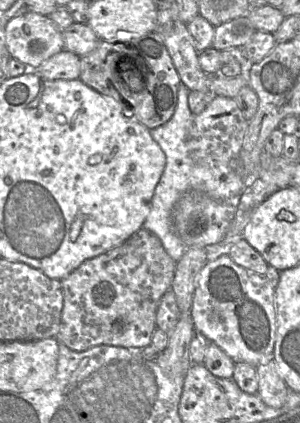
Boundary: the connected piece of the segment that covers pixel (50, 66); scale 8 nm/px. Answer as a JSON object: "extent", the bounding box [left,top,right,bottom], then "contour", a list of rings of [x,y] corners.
{"extent":[34,50,80,80],"contour":[[[62,50],[34,71],[45,80],[76,80],[80,75],[80,57],[73,52]]]}

